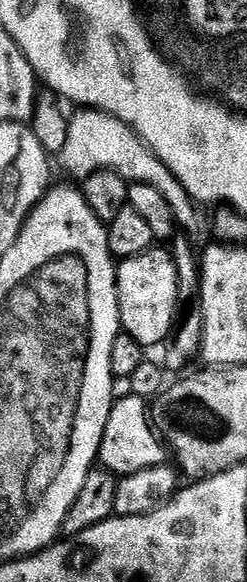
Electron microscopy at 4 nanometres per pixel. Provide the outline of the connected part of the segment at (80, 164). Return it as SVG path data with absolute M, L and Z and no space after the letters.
M79 108L69 118L69 137L65 140L65 148L57 156L57 162L63 165L63 170L71 178L82 180L98 170L112 170L128 183L140 182L149 184L149 188L157 188L165 200L169 200L169 208L173 208L175 220L181 234L190 240L196 248L206 248L212 245L213 230L209 218L202 214L195 199L185 192L181 180L165 168L165 164L137 136L133 128L129 128L117 116L109 116L100 110Z

